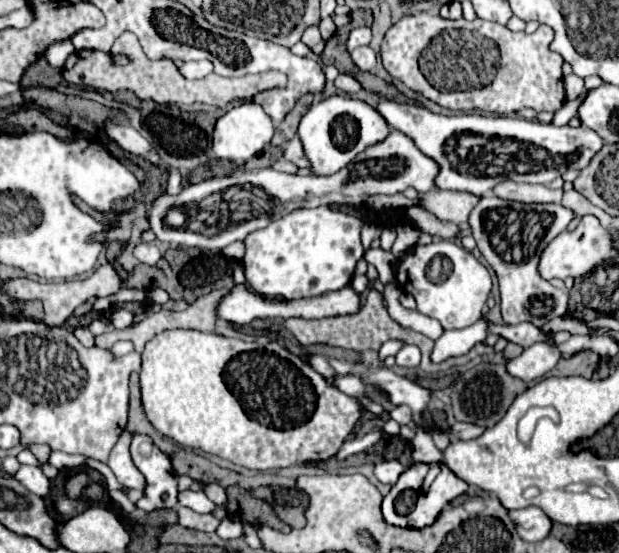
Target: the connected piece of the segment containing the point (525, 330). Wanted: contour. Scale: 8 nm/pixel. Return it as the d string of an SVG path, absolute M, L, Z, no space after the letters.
M517 324L517 326L489 326L491 332L495 332L497 336L505 338L507 342L513 342L513 344L519 344L523 348L535 344L535 342L545 342L549 340L547 334L543 334L537 326L533 324Z

